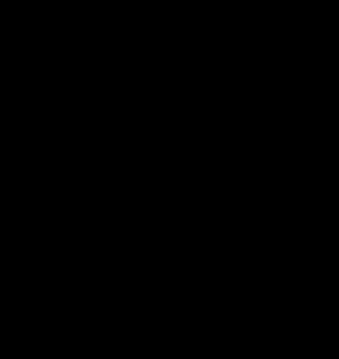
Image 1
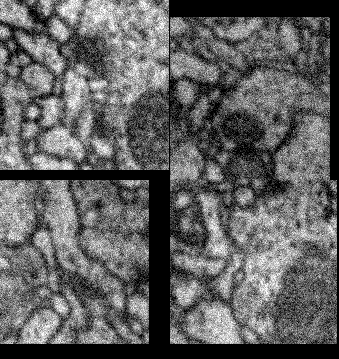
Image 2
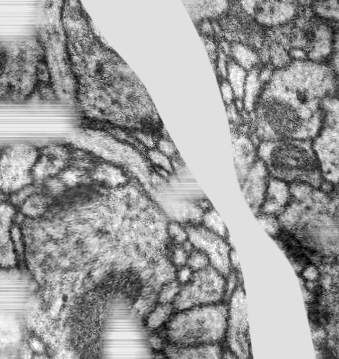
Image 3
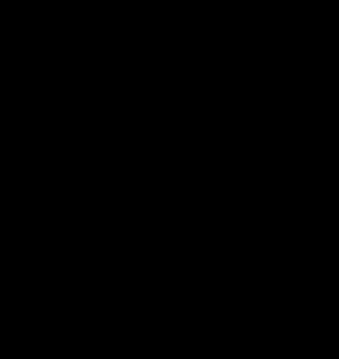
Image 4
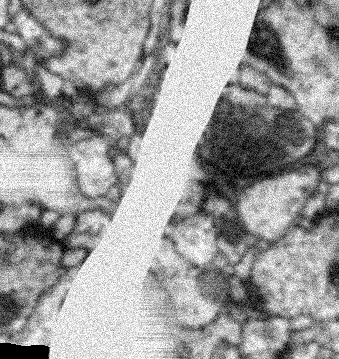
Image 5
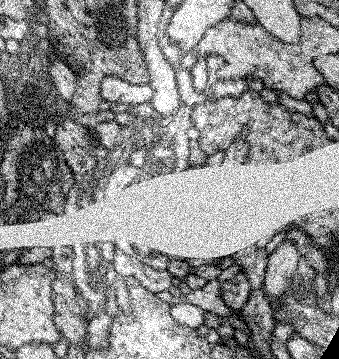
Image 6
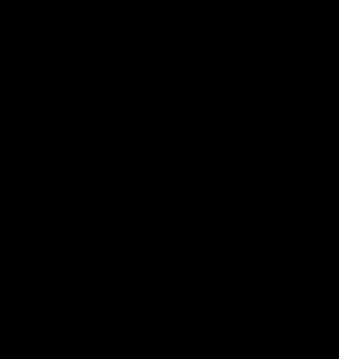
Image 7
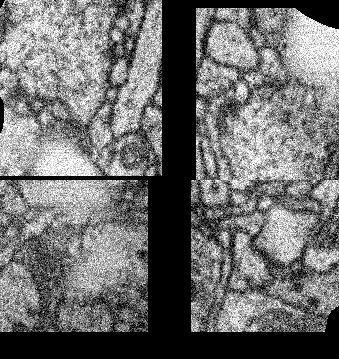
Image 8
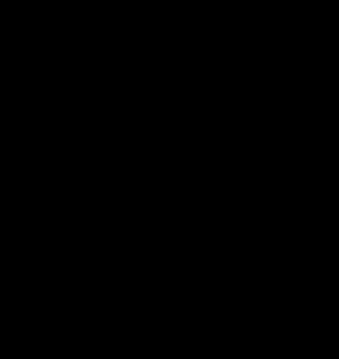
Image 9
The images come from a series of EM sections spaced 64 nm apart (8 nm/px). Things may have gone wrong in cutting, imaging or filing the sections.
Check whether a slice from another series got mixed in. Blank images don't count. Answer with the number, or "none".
5

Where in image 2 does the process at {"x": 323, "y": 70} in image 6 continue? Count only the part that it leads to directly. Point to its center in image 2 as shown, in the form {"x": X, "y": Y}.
{"x": 212, "y": 322}

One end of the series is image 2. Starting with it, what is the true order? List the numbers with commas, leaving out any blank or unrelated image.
2, 3, 8, 6

